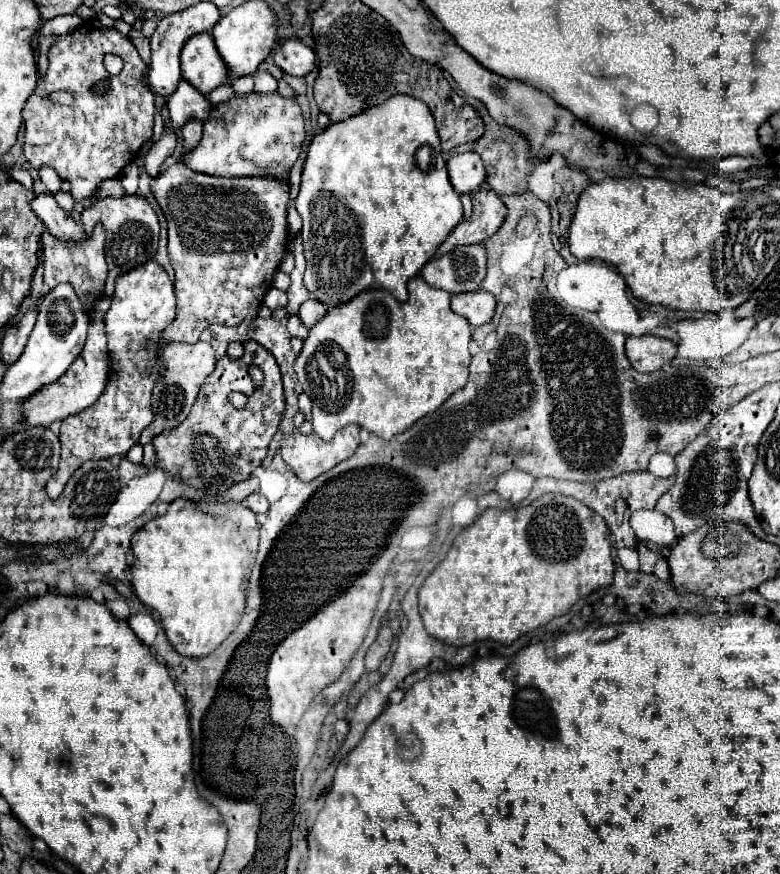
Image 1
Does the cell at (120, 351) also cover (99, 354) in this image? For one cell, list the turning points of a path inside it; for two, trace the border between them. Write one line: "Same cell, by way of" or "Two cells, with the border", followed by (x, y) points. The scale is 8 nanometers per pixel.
Two cells, with the border (87, 408), (95, 404), (103, 395), (112, 374), (112, 362), (110, 361), (105, 330), (105, 316), (110, 308), (110, 299)

